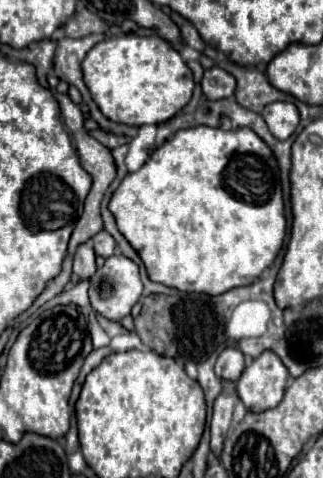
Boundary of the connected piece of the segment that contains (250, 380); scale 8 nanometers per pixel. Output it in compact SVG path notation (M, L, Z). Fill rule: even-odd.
M265 350L253 360L251 366L243 370L241 378L237 380L237 394L247 410L263 412L275 408L281 402L287 382L287 366L283 366L281 358L275 352Z

